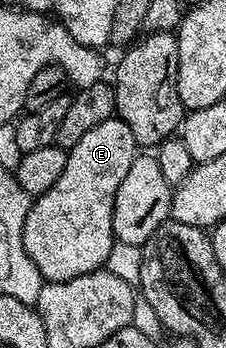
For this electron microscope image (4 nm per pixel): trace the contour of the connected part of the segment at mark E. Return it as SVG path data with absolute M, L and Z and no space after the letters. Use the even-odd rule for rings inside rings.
M117 118L100 122L100 126L92 126L92 130L88 130L88 134L76 142L76 146L68 149L60 178L56 178L52 190L31 203L24 222L24 250L28 252L28 258L32 258L36 270L40 270L43 281L80 278L80 274L105 269L108 254L116 242L112 230L116 190L120 190L120 182L124 182L124 174L128 174L128 166L132 166L135 155L132 130L128 130L126 123Z

